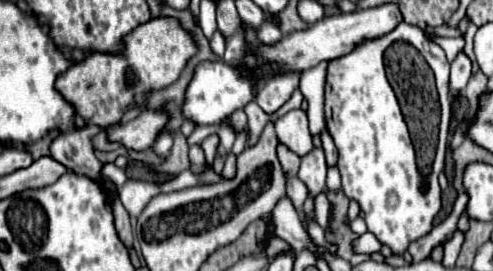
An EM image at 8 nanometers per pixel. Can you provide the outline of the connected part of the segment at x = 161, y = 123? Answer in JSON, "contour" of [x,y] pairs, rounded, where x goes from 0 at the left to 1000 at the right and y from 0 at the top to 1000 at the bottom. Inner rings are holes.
{"contour":[[[292,395],[272,446],[260,446],[256,461],[219,469],[215,483],[223,520],[239,520],[272,557],[292,557],[308,542],[316,506],[341,469],[341,446],[345,417],[337,402]]]}

